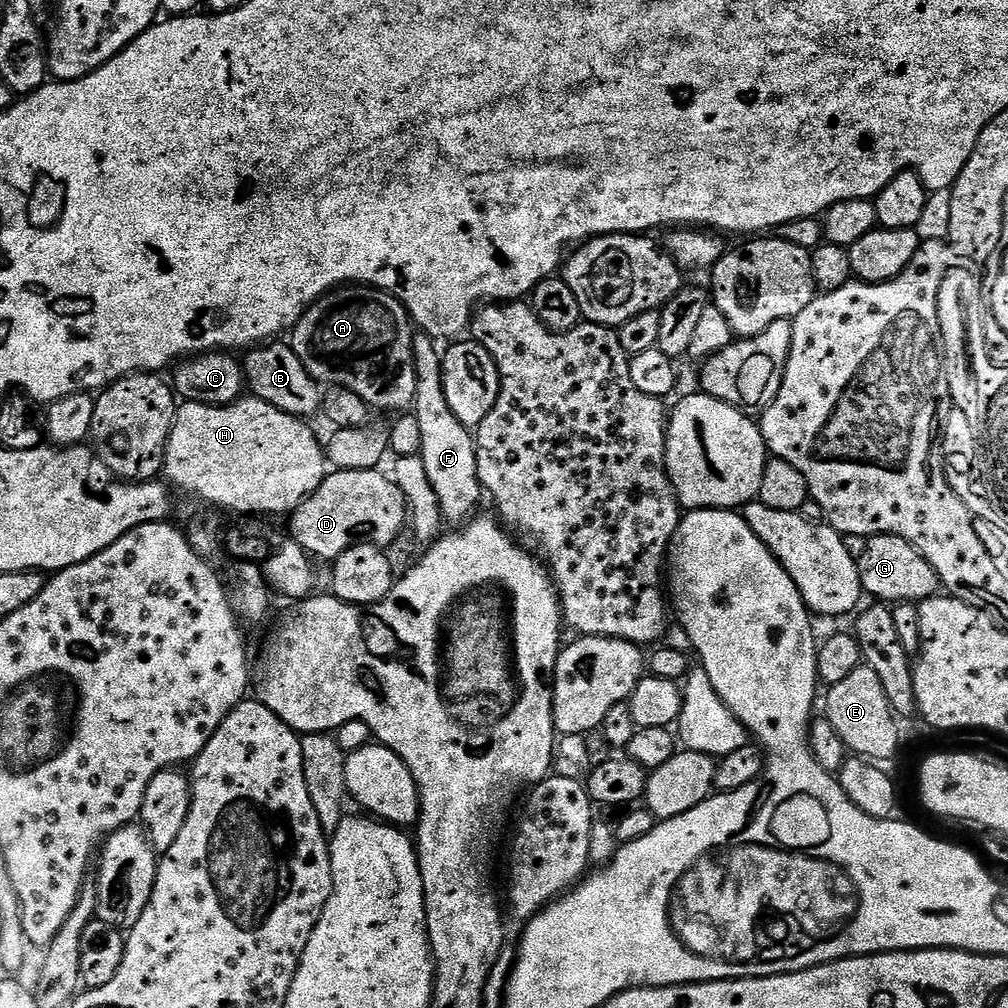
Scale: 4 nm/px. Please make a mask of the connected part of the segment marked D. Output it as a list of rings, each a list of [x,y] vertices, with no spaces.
[[[374,468],[329,471],[322,486],[318,486],[318,490],[314,490],[314,494],[307,496],[290,514],[291,539],[296,540],[309,557],[327,562],[336,561],[343,552],[363,540],[377,546],[394,543],[409,523],[410,509],[393,477],[382,473]]]

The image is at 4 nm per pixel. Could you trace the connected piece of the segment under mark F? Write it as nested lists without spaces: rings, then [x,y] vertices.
[[[417,331],[414,338],[415,374],[418,375],[418,390],[412,407],[412,414],[418,418],[421,427],[422,450],[420,457],[426,468],[428,480],[438,496],[443,519],[447,522],[465,523],[475,515],[475,508],[482,497],[480,480],[477,479],[477,458],[475,437],[469,427],[453,413],[446,398],[441,351],[437,350],[435,339],[429,334]]]

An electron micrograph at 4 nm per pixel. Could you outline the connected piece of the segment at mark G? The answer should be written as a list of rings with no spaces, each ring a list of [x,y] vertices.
[[[870,536],[863,541],[864,549],[858,552],[856,565],[860,581],[867,595],[872,595],[871,599],[876,602],[887,602],[889,605],[907,604],[909,602],[919,602],[928,600],[941,591],[942,585],[934,566],[922,558],[922,554],[910,542],[906,542],[897,536]]]

